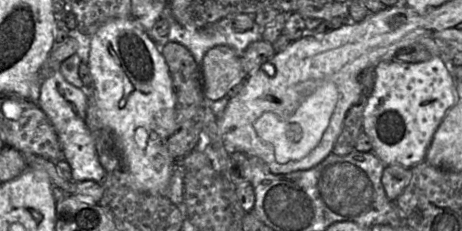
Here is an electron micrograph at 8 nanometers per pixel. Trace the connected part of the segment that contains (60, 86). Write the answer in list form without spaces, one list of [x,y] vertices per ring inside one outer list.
[[[59,70],[41,80],[36,104],[45,112],[58,134],[62,158],[69,163],[72,170],[72,181],[93,180],[102,183],[107,172],[100,163],[94,136],[85,122],[88,99],[88,90],[77,88],[67,82]]]

